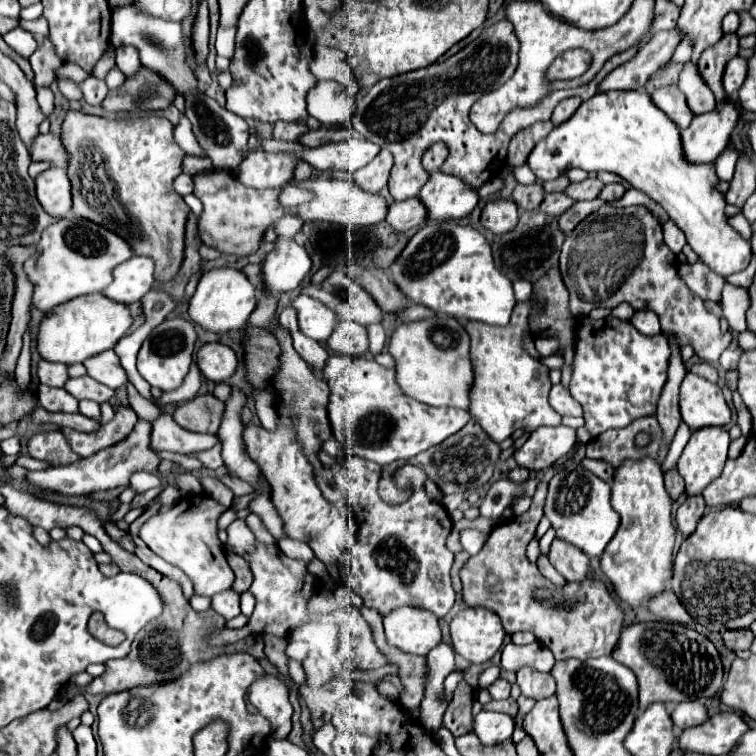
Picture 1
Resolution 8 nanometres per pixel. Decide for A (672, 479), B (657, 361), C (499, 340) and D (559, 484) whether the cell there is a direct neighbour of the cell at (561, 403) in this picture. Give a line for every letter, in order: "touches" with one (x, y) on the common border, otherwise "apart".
A: apart
B: touches (576, 401)
C: touches (550, 404)
D: apart

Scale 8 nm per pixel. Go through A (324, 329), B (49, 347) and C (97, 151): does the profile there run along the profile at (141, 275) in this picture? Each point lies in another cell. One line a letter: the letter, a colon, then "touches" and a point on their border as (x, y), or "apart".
A: apart
B: touches (115, 299)
C: touches (153, 264)

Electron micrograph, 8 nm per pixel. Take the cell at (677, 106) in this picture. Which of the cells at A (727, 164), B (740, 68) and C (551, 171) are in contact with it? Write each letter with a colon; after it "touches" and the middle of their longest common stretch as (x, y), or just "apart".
A: apart
B: apart
C: touches (664, 112)

